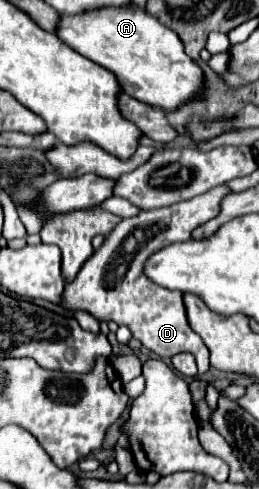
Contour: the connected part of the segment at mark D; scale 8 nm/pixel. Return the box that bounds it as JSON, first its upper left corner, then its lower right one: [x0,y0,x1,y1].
[62,185,232,373]

